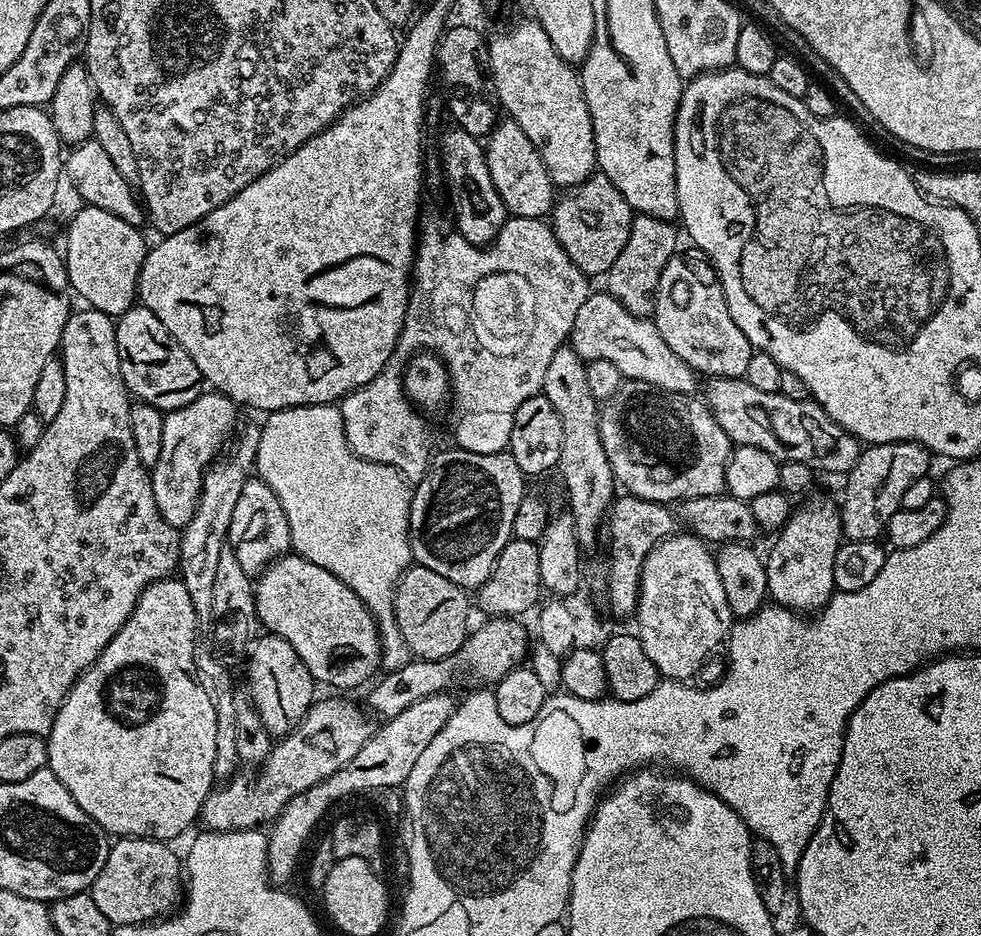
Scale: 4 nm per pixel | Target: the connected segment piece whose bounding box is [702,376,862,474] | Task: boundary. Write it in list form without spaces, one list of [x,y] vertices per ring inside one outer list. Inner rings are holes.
[[[717,376],[707,381],[703,399],[712,411],[712,417],[726,430],[733,445],[758,446],[781,462],[806,462],[817,473],[846,474],[858,462],[861,441],[851,436],[815,400],[786,398],[780,391],[767,392],[750,386],[743,378]]]

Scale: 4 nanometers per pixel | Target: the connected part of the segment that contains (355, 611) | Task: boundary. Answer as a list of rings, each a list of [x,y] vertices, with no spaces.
[[[285,554],[260,573],[254,587],[256,620],[264,623],[271,635],[286,638],[286,642],[294,646],[298,658],[306,662],[306,670],[310,670],[313,680],[321,685],[329,684],[332,688],[356,688],[359,684],[367,685],[377,675],[380,668],[380,631],[376,628],[376,619],[362,598],[358,598],[346,582],[334,578],[330,570],[322,570],[322,566],[314,566],[314,562],[301,556]]]

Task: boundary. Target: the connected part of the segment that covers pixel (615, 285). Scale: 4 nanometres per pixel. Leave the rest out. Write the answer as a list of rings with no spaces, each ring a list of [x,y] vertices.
[[[633,215],[630,226],[630,238],[626,238],[626,246],[622,246],[622,254],[618,254],[618,259],[614,261],[614,266],[606,274],[606,290],[630,314],[635,316],[651,317],[656,310],[656,291],[658,282],[662,278],[662,270],[666,270],[666,262],[676,255],[678,245],[676,245],[675,223],[659,220],[653,216]]]

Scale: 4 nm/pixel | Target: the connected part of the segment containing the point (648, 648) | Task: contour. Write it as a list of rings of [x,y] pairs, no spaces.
[[[678,532],[656,544],[640,575],[634,621],[642,648],[665,679],[688,680],[700,662],[727,639],[734,617],[718,575],[715,555],[705,541]]]

